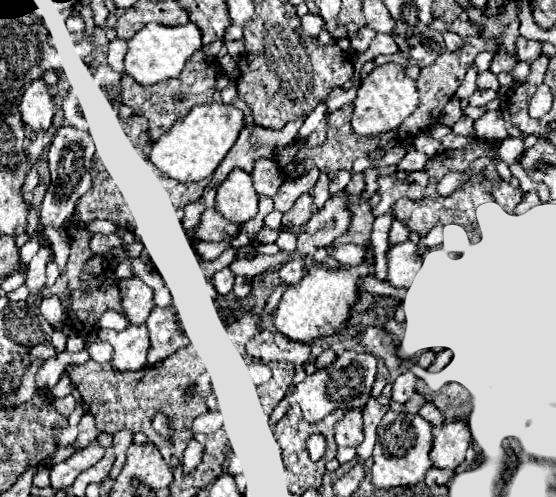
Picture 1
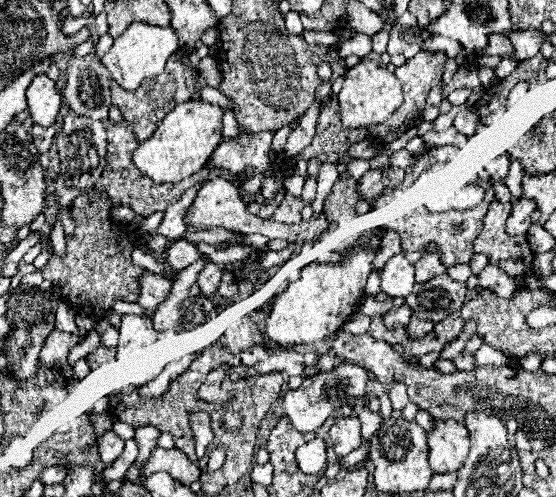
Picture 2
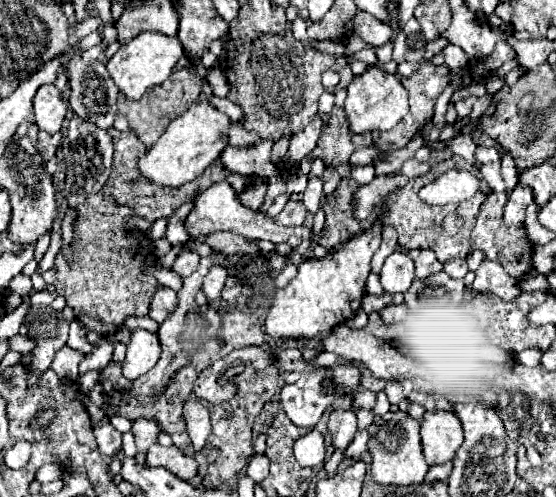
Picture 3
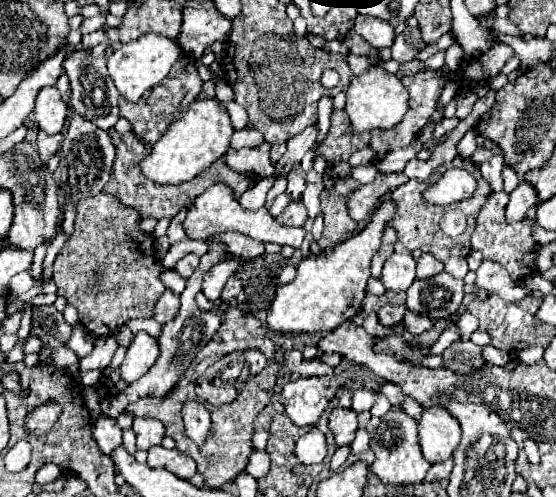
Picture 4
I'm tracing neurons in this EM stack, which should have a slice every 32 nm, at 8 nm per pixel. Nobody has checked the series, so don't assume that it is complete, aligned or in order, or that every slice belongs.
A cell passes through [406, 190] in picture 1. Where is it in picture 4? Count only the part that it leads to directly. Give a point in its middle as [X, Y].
[361, 203]

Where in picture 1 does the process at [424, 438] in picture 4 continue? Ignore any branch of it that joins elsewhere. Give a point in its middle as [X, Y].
[450, 440]

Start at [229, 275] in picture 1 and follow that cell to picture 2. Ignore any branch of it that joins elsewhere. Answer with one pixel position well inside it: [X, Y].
[210, 279]

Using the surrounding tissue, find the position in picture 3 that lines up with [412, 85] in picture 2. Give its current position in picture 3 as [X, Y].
[418, 93]

